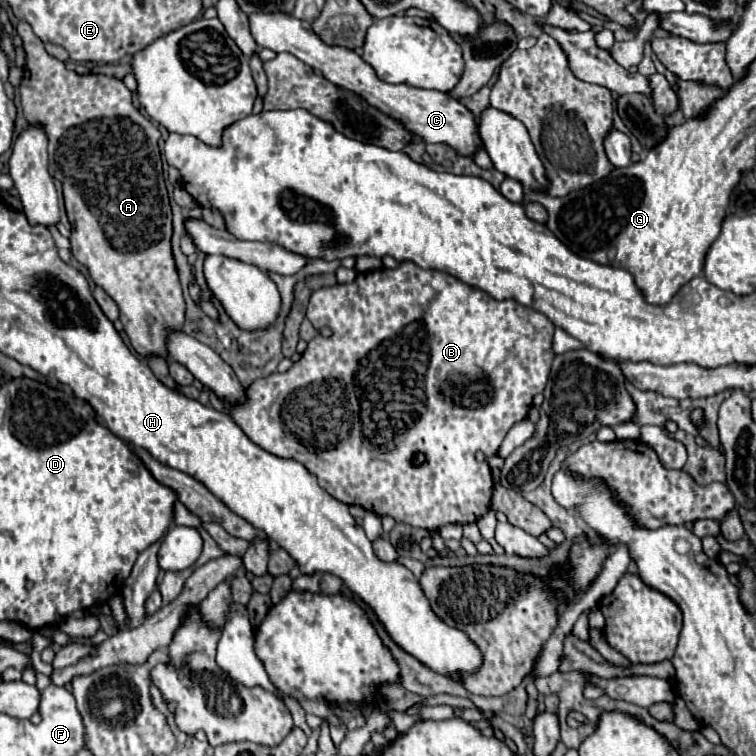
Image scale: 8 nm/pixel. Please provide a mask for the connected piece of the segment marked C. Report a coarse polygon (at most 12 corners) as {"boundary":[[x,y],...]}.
{"boundary":[[250,16],[260,48],[290,52],[424,142],[482,146],[474,114],[438,90],[386,84],[312,24]]}

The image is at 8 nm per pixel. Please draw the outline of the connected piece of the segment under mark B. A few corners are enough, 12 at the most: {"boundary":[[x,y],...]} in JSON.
{"boundary":[[414,262],[230,418],[344,504],[490,508],[554,324]]}

